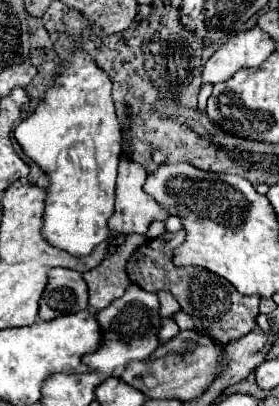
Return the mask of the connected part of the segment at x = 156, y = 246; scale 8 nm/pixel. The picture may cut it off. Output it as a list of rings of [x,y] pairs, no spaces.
[[[179,230],[179,232],[161,234],[159,238],[141,244],[127,262],[129,280],[147,292],[169,290],[175,296],[175,300],[181,304],[183,312],[193,316],[195,328],[207,332],[221,344],[227,344],[231,340],[249,334],[257,326],[255,318],[259,314],[259,298],[241,296],[225,278],[215,276],[213,272],[207,272],[199,266],[175,266],[167,258],[167,248],[177,248],[183,240],[185,240],[185,232]]]

